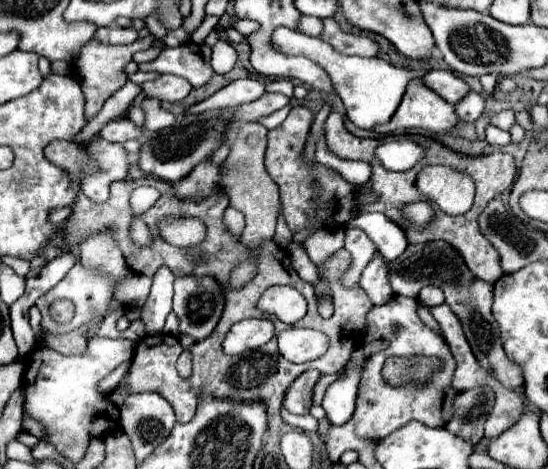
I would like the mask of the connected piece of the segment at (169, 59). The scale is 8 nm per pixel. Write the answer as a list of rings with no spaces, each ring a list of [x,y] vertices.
[[[183,43],[179,47],[163,47],[161,55],[155,61],[141,63],[141,71],[153,71],[159,75],[171,73],[187,79],[193,89],[203,87],[213,77],[211,67],[211,47]]]

